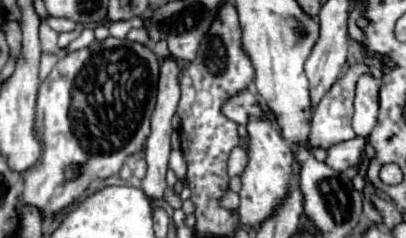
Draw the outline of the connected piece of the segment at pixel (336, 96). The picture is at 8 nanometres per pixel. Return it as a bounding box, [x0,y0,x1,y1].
[309,64,375,148]

